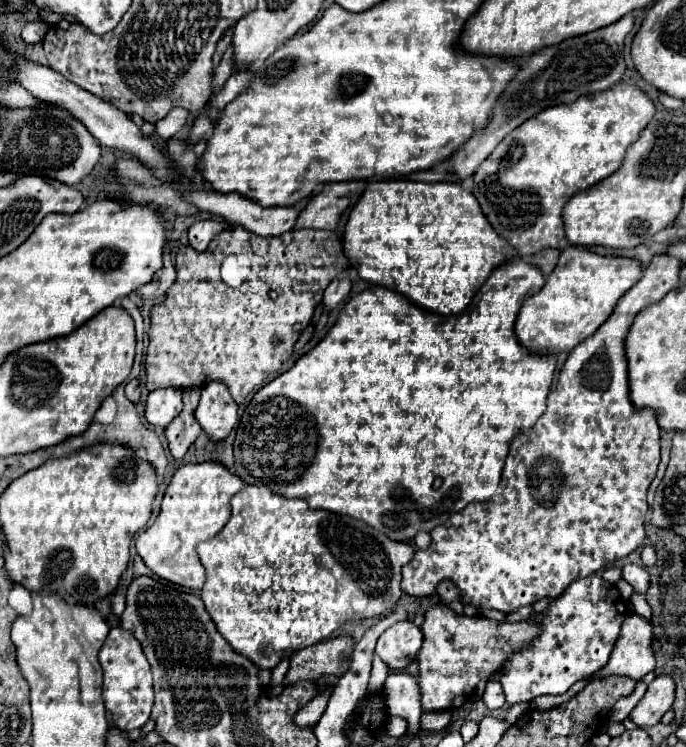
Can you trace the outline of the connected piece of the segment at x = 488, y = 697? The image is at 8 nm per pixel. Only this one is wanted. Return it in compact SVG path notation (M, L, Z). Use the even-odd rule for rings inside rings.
M489 680L487 686L485 686L485 692L483 692L483 702L487 704L489 710L497 710L505 704L505 694L503 694L503 688L497 680Z

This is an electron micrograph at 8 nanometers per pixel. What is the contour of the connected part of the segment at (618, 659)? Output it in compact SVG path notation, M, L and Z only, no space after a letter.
M631 614L623 620L621 636L615 644L615 650L599 672L589 680L603 680L607 676L619 674L629 676L633 680L641 680L647 672L655 668L655 656L651 650L653 640L653 624L643 620L637 614Z

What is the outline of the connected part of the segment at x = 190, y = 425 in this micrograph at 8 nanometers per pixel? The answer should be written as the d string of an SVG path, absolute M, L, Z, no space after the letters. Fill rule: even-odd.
M187 388L183 392L183 410L181 414L165 428L165 438L171 450L171 456L179 462L189 446L201 434L201 426L195 420L195 408L199 404L201 388Z

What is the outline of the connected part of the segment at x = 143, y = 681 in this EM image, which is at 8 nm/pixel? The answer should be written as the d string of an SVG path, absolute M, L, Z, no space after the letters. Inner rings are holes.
M111 628L101 652L99 662L105 672L103 680L103 698L105 708L109 714L113 714L113 724L119 730L137 730L143 728L145 722L151 716L153 708L153 678L149 670L149 662L143 656L141 644L135 640L135 636L123 628Z

